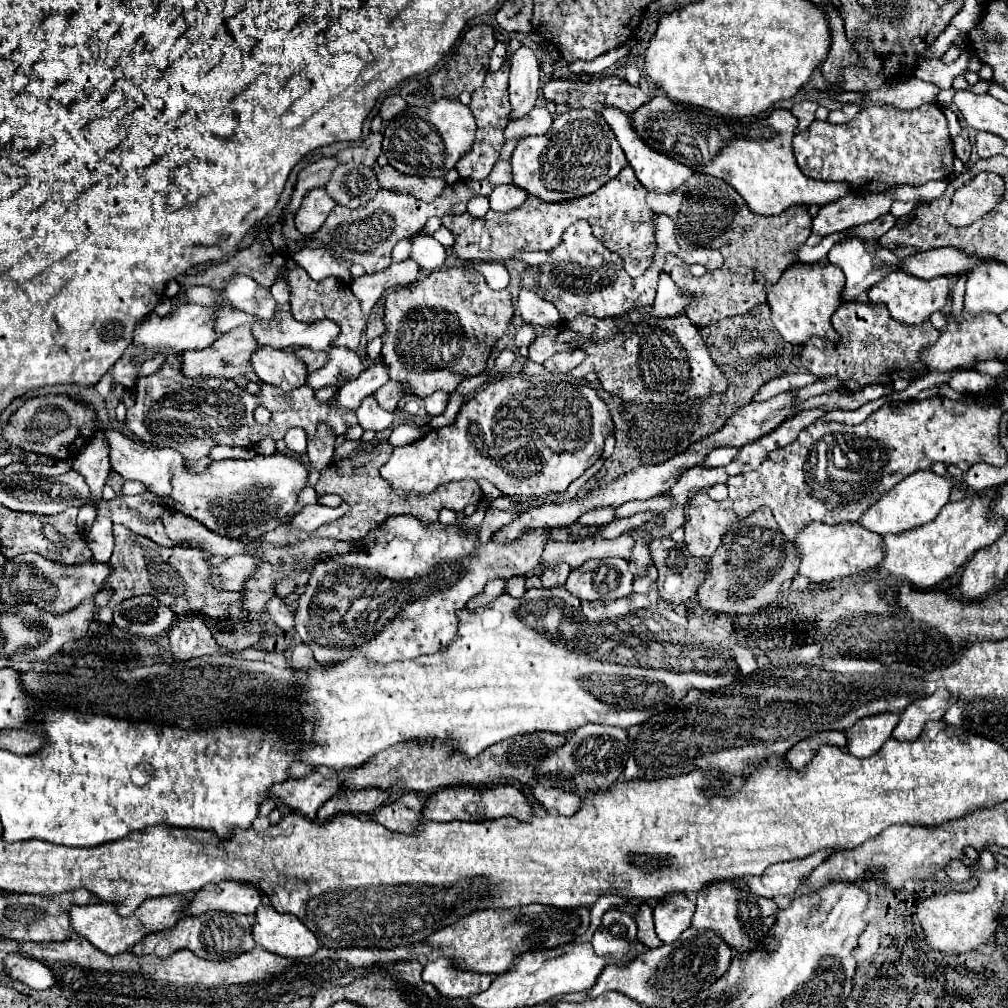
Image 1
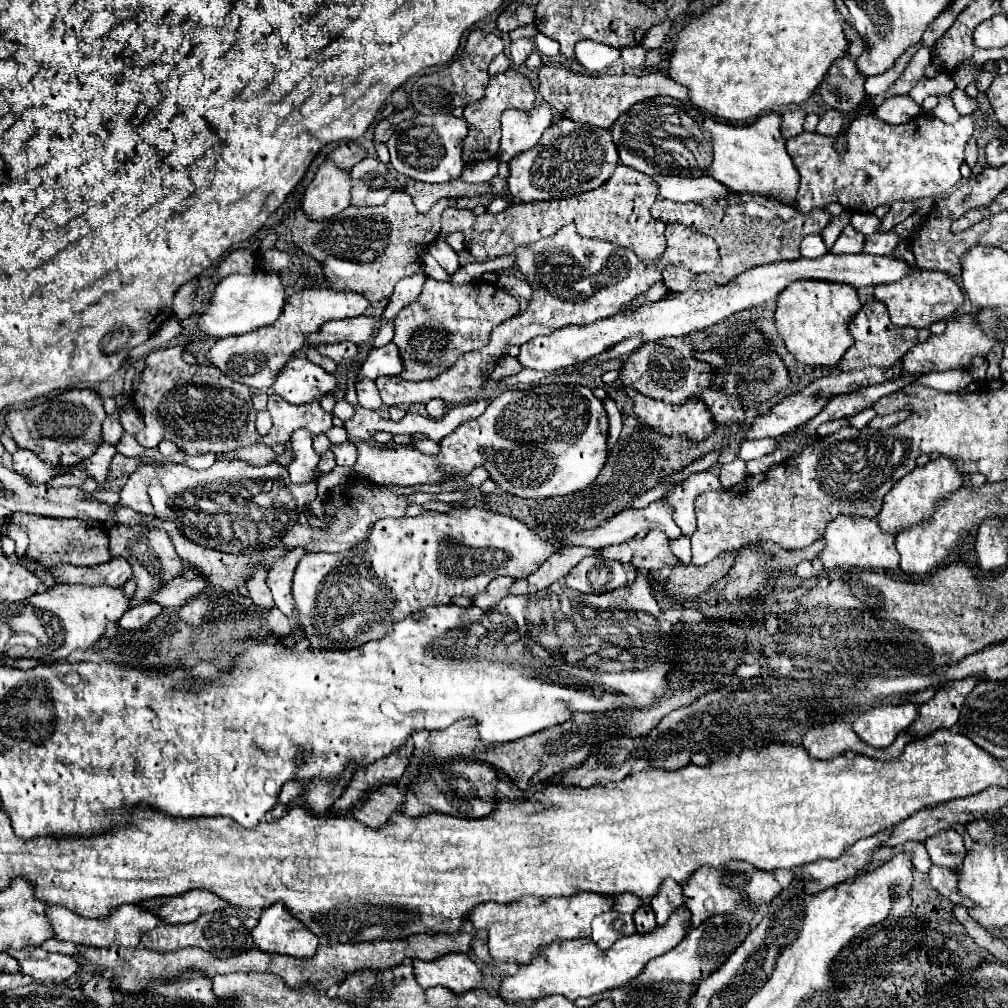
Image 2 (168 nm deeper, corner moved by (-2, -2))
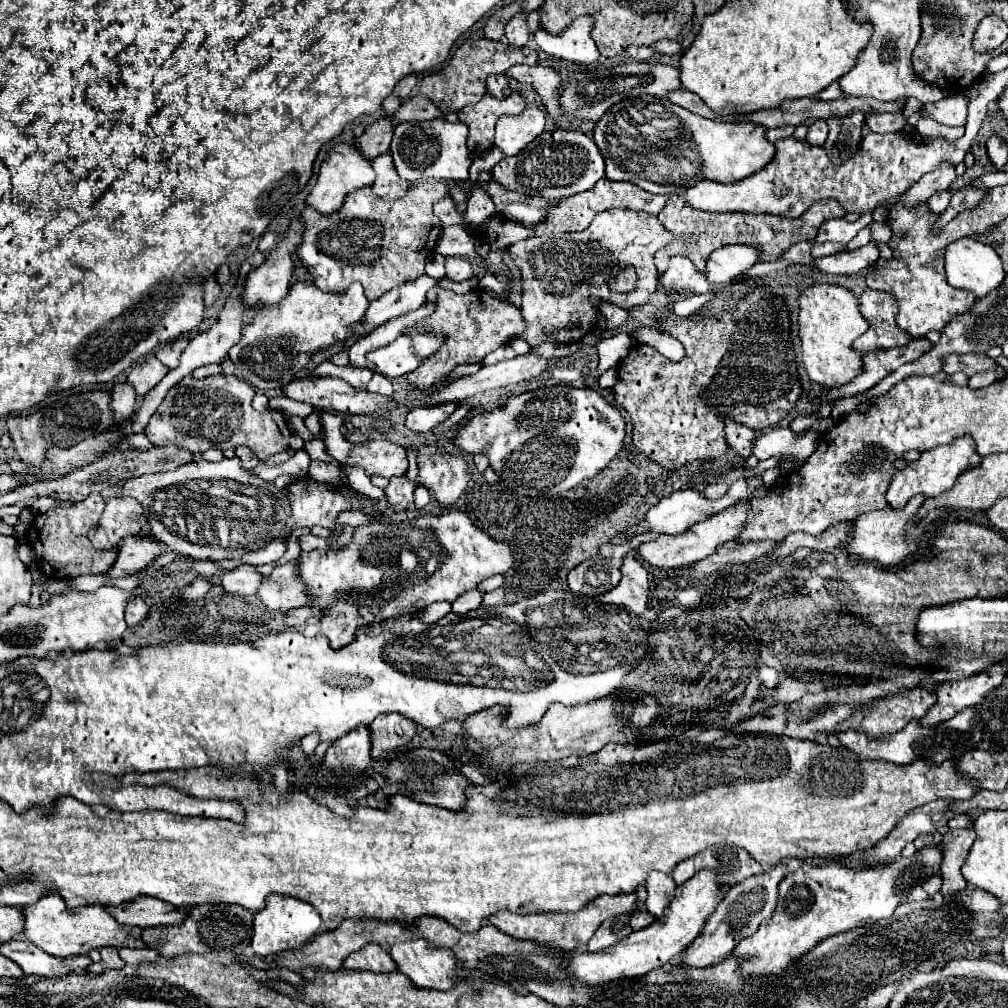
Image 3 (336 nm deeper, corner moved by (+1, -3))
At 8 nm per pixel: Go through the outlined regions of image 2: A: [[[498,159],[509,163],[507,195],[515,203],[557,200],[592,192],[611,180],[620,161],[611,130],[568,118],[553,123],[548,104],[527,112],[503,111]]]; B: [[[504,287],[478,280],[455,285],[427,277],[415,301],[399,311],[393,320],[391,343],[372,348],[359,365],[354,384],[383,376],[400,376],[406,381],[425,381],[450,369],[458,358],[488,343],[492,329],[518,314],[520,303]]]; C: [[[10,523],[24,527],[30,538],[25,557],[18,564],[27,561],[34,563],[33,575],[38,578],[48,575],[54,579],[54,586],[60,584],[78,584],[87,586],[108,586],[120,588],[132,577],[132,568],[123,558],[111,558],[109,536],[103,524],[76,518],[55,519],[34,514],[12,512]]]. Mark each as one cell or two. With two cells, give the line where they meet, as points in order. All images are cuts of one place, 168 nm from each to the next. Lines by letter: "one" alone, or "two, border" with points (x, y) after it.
A: two, border (552, 124), (542, 132), (538, 142), (533, 147), (515, 155), (509, 162)
B: two, border (392, 342), (399, 353), (402, 366), (399, 375)
C: two, border (25, 557), (46, 564), (66, 562), (86, 566), (111, 558)

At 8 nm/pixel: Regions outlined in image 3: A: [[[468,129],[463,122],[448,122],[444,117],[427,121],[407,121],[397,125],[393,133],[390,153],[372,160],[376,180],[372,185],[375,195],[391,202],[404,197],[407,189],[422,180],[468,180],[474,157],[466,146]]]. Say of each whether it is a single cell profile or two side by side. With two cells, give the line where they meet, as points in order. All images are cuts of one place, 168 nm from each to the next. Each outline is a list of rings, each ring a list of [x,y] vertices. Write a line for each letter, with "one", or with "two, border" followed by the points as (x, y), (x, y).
A: two, border (390, 153), (396, 172), (411, 185)

